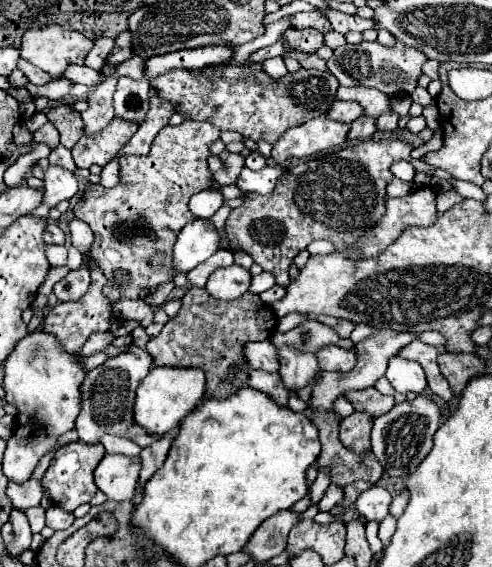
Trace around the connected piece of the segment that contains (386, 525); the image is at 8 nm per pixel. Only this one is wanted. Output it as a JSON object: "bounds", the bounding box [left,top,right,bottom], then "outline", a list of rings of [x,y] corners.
{"bounds":[378,514,396,546],"outline":[[[388,514],[388,516],[380,522],[380,534],[378,534],[384,546],[390,542],[390,538],[392,538],[394,530],[396,530],[396,518],[394,518],[392,514]]]}

